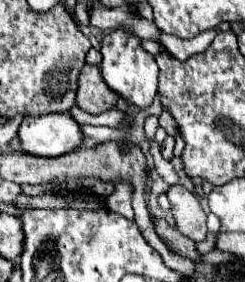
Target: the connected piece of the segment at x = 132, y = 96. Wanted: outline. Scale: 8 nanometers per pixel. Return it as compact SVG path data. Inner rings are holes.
M115 29L107 33L101 41L101 53L103 53L103 63L101 63L101 75L103 81L109 85L111 91L127 99L131 105L137 109L145 109L153 103L157 95L157 63L153 55L149 55L143 47L141 41L121 29Z

